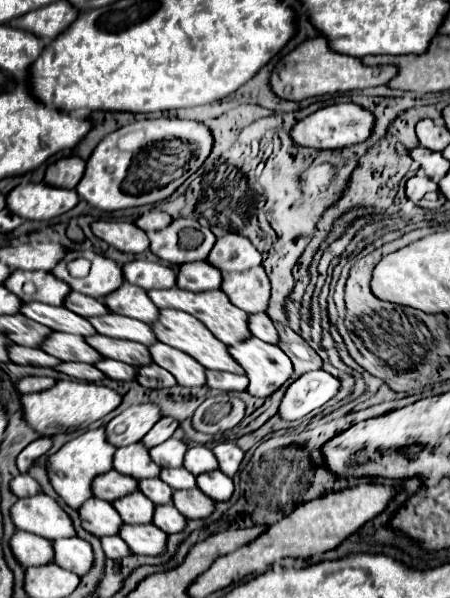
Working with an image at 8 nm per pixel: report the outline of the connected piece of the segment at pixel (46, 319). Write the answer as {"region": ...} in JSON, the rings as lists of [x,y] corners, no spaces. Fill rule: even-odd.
{"region":[[[31,301],[21,307],[21,313],[37,323],[51,327],[53,331],[77,333],[83,337],[91,337],[91,333],[83,333],[83,331],[93,331],[93,325],[89,325],[89,321],[85,317],[81,317],[65,307],[53,307],[53,305]]]}

